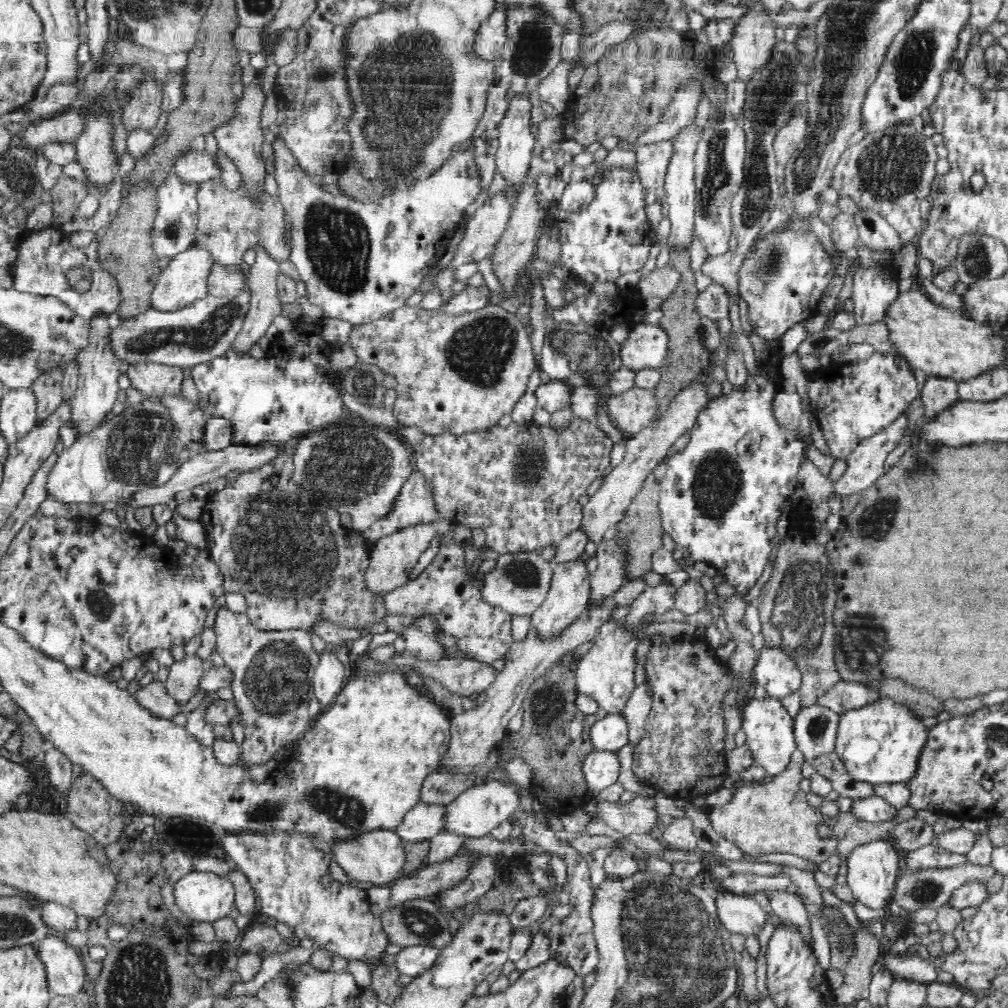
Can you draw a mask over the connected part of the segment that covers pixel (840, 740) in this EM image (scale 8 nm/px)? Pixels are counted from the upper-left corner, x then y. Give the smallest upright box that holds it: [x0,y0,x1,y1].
[835,696,929,785]

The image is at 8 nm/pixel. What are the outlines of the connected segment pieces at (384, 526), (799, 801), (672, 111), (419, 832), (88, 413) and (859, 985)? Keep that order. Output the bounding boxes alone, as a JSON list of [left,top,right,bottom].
[[362,470,438,544],[709,750,838,865],[631,82,702,151],[396,802,447,842],[70,314,120,438],[832,926,880,1005]]

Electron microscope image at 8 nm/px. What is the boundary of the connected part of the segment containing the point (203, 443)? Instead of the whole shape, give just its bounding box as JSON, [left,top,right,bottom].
[181,418,231,455]

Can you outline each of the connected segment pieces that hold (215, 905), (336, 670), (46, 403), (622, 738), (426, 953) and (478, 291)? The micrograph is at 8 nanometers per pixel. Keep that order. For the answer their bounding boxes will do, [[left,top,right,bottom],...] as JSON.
[[174,872,235,923],[314,646,346,710],[31,368,64,427],[590,713,628,753],[394,946,442,978],[440,285,494,315]]

